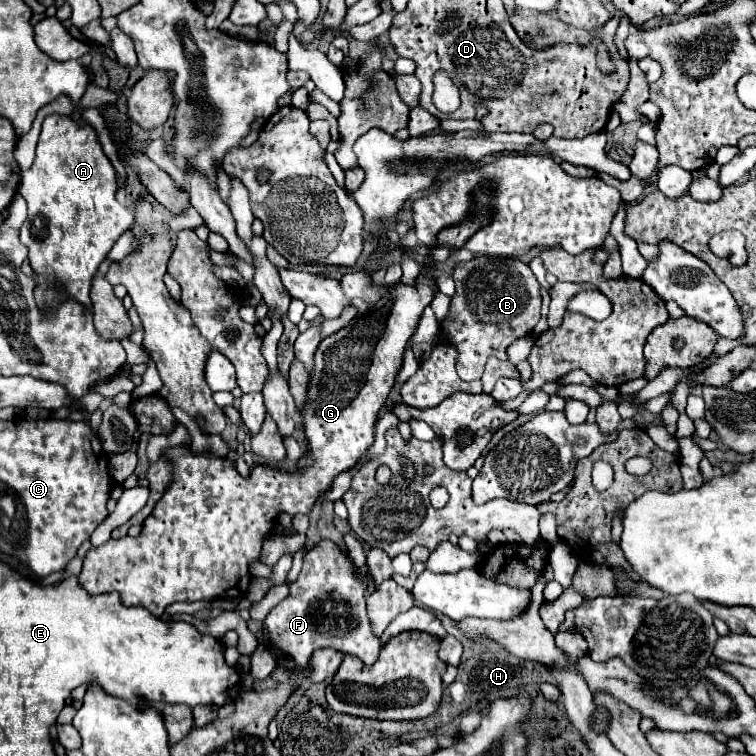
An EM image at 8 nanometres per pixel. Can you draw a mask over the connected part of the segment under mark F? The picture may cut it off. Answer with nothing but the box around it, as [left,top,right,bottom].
[265,541,381,665]

